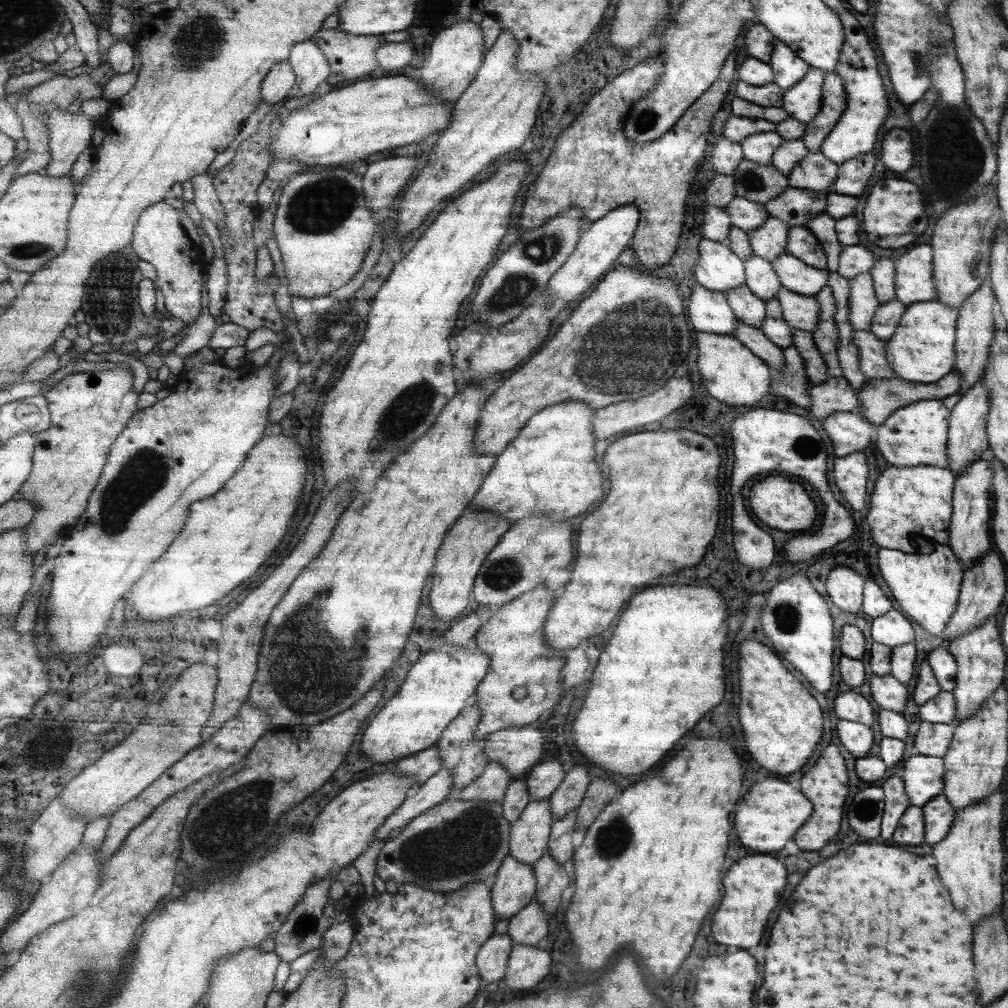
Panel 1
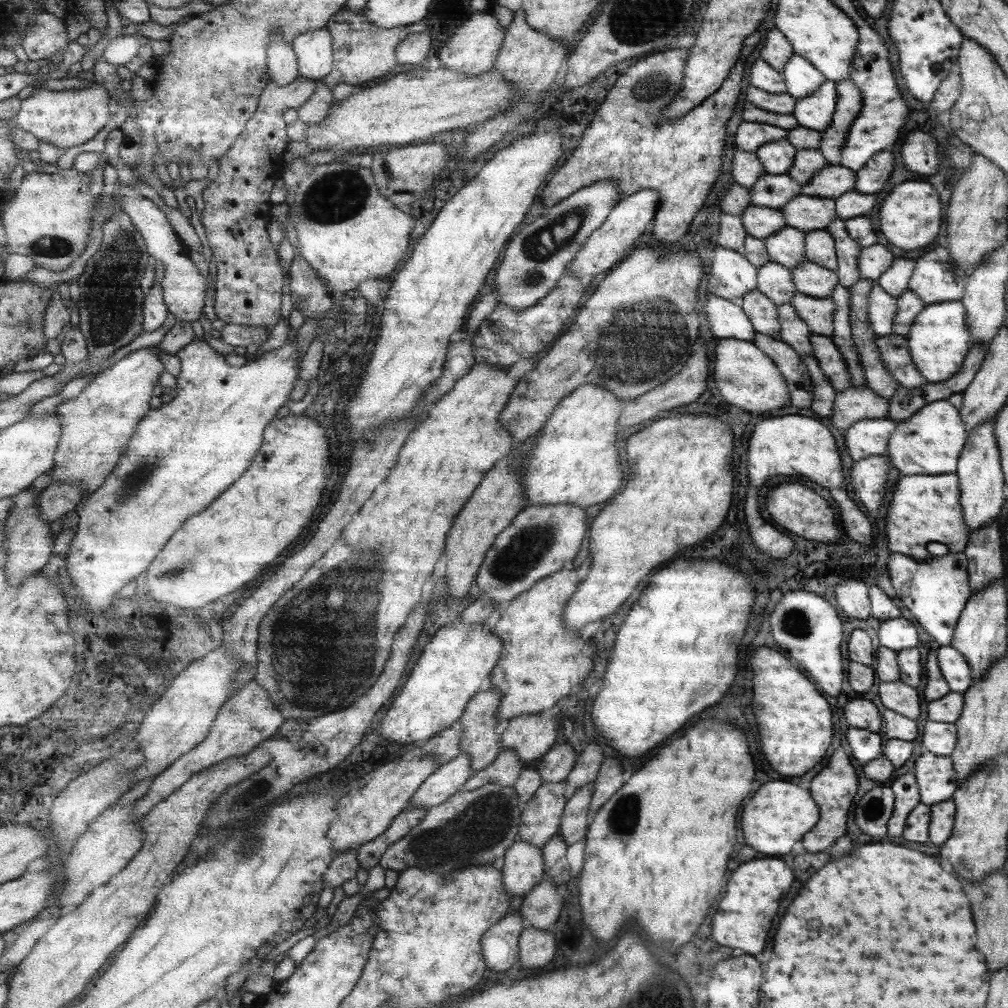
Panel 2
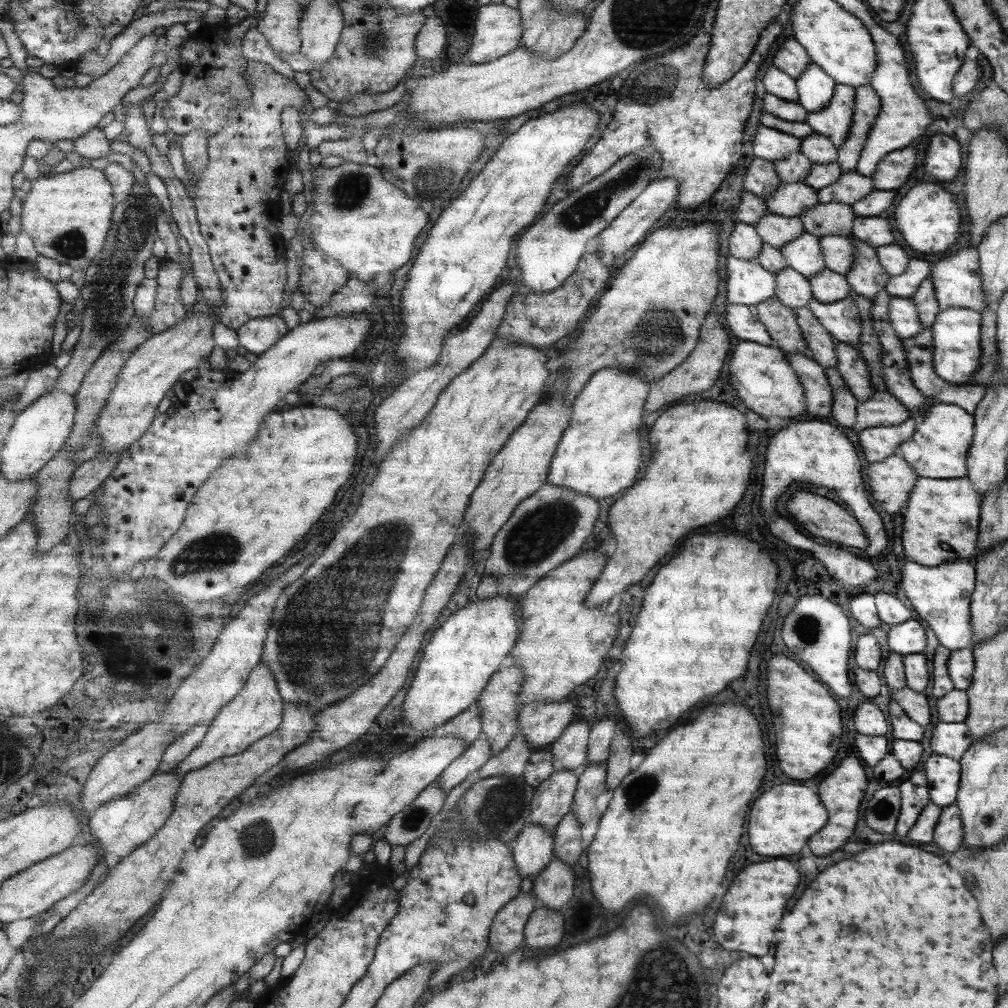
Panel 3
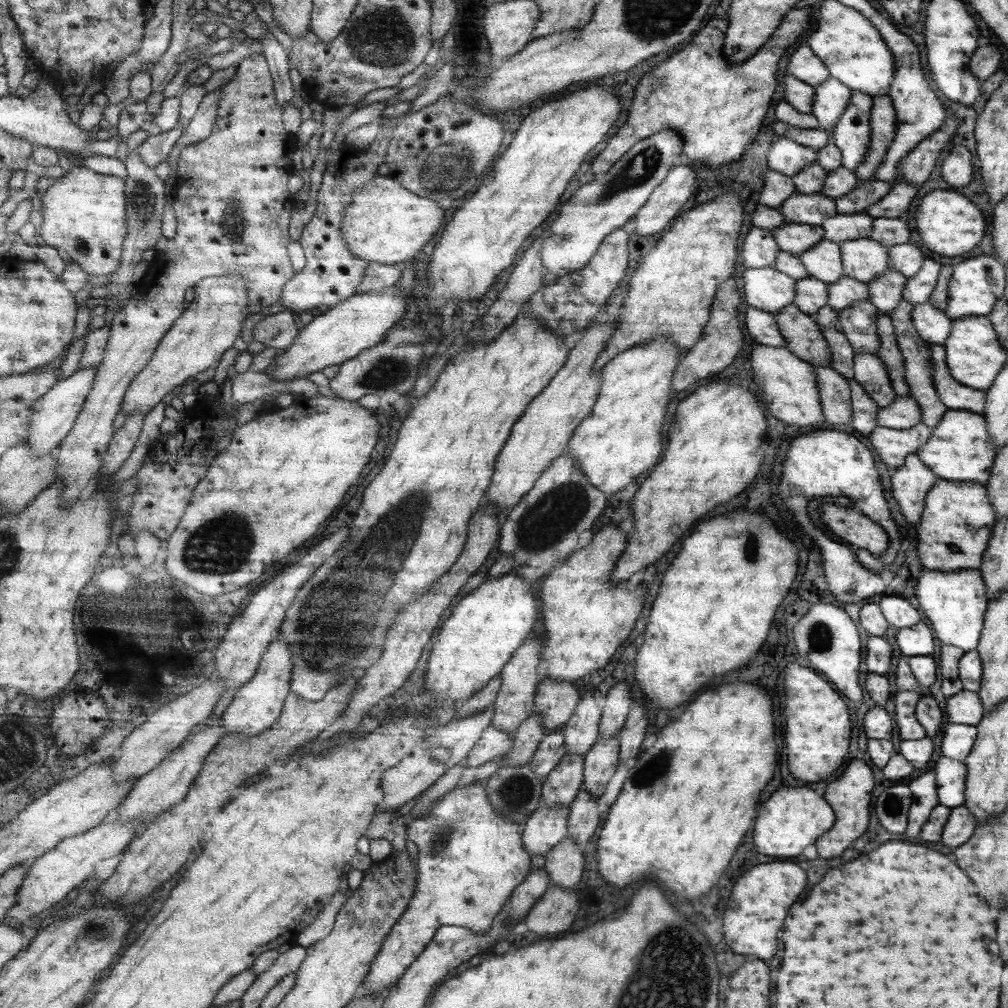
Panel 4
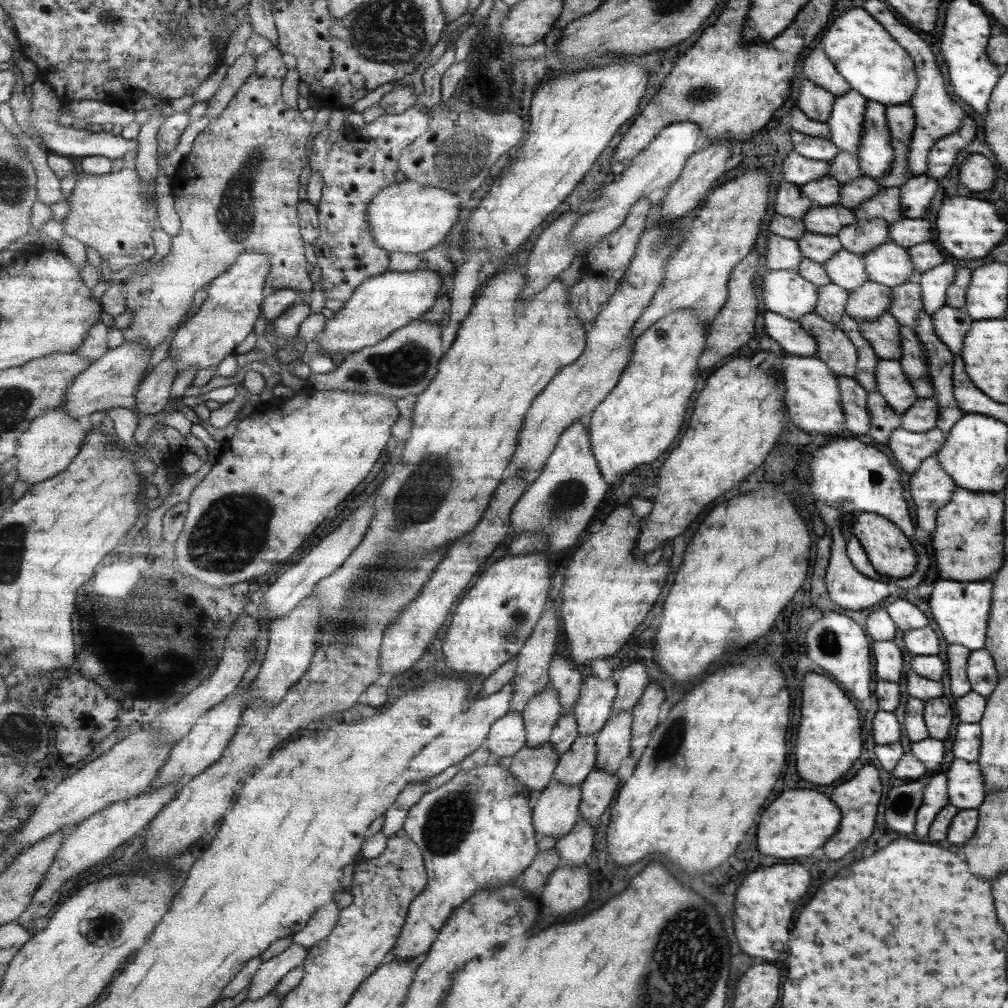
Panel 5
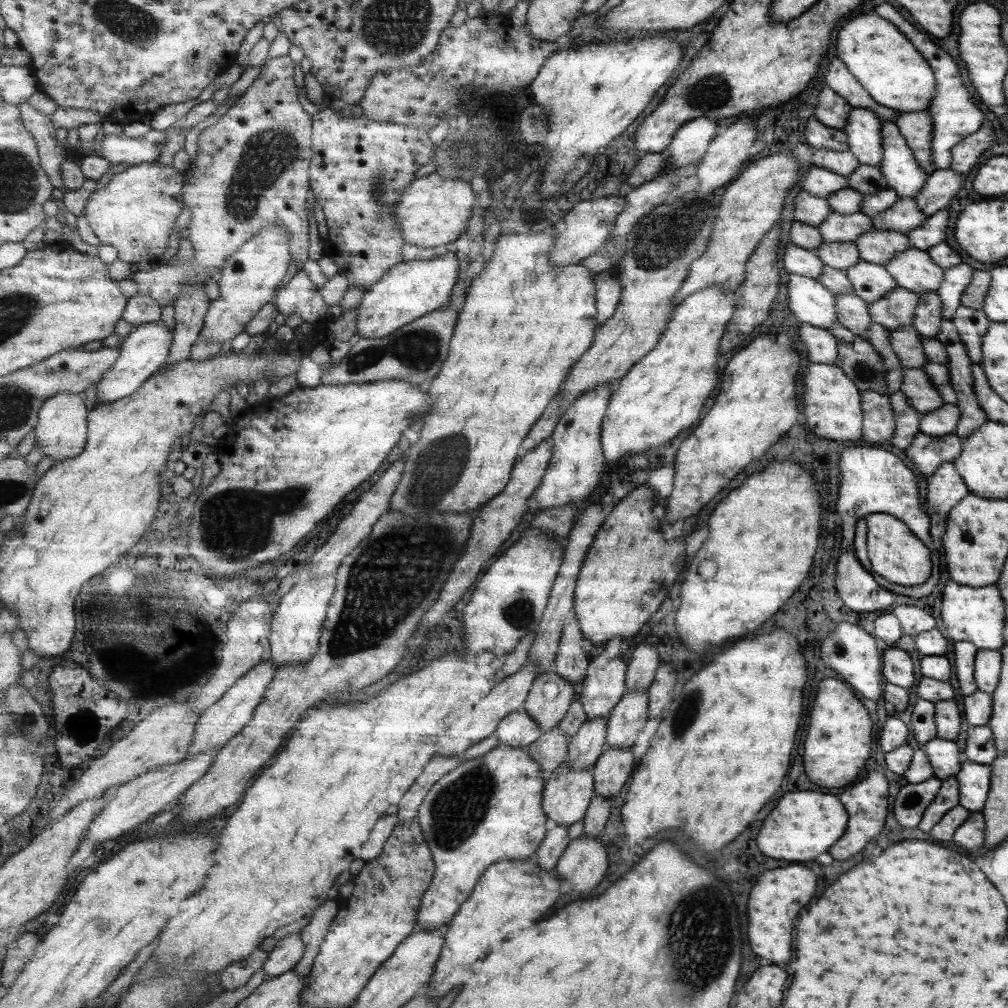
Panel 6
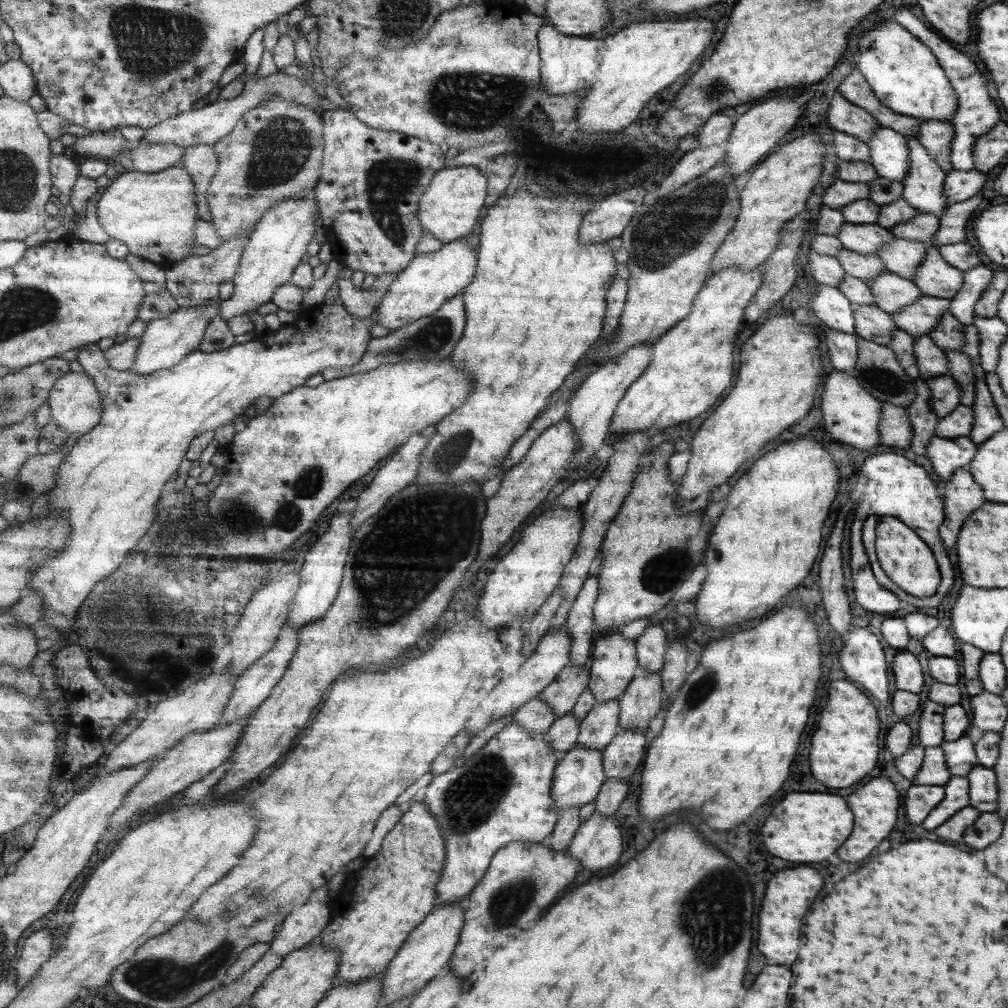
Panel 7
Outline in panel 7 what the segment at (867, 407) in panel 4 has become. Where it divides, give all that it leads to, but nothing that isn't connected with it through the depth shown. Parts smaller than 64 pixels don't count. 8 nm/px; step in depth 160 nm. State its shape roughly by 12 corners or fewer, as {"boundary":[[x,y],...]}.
{"boundary":[[925,381],[905,406],[913,433],[908,449],[927,452],[939,419],[930,407]]}

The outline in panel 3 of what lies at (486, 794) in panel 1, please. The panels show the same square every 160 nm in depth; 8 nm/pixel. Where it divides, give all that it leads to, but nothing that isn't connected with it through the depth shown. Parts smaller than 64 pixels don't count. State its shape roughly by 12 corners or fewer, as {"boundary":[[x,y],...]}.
{"boundary":[[517,732],[507,747],[468,775],[471,783],[497,775],[519,776],[532,751]]}

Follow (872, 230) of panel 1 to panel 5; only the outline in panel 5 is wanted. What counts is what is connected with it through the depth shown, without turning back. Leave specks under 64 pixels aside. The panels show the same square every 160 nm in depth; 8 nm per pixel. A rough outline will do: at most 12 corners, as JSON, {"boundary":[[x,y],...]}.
{"boundary":[[973,195],[946,198],[934,225],[940,248],[985,258],[1007,222]]}

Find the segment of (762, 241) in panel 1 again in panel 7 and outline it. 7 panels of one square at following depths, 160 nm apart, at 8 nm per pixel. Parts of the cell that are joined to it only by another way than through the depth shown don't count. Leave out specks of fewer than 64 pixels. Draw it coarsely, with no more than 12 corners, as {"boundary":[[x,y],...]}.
{"boundary":[[885,270],[867,282],[874,305],[890,315],[924,295]]}

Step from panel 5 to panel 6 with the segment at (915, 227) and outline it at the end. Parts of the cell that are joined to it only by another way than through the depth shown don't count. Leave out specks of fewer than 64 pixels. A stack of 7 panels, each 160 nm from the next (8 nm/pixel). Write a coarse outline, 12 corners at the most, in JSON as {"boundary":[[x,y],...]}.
{"boundary":[[947,206],[926,217],[905,236],[912,248],[927,251],[945,242]]}

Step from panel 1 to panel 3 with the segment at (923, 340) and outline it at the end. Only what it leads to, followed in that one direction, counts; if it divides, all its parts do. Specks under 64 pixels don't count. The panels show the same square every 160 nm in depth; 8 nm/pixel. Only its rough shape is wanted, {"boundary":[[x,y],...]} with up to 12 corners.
{"boundary":[[940,310],[935,374],[964,385],[980,370],[980,311]]}

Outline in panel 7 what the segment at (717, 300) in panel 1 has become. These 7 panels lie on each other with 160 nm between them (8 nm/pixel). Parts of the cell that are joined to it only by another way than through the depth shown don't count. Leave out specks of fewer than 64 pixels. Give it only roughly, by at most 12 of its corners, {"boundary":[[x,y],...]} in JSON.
{"boundary":[[825,329],[829,364],[849,373],[856,368],[855,334]]}

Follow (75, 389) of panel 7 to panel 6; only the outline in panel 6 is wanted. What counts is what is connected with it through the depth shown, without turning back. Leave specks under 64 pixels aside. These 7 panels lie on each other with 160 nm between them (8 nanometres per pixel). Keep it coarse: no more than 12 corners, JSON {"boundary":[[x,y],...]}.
{"boundary":[[84,393],[45,401],[35,448],[53,463],[88,446],[90,413]]}

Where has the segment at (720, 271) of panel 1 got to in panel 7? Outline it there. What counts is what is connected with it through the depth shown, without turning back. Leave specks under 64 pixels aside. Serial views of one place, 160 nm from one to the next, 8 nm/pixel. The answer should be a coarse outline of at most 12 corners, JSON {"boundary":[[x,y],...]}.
{"boundary":[[817,283],[808,308],[829,329],[855,334],[852,303]]}

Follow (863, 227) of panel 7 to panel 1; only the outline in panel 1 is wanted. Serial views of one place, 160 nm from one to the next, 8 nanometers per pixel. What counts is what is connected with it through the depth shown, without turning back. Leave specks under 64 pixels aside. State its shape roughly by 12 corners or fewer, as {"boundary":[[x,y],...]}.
{"boundary":[[745,158],[731,174],[737,198],[761,205],[784,193],[788,178]]}

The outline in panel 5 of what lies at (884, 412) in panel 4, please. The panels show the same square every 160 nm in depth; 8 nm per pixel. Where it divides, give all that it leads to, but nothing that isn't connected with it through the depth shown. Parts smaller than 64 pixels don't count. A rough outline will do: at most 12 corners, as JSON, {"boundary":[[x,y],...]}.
{"boundary":[[935,397],[918,399],[900,415],[900,427],[927,432],[936,427]]}

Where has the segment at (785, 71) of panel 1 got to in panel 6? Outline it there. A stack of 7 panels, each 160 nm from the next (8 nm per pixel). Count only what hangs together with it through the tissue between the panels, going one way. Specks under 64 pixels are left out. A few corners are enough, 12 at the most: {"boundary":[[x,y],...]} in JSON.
{"boundary":[[852,108],[842,128],[859,164],[879,166],[884,156],[881,120]]}

